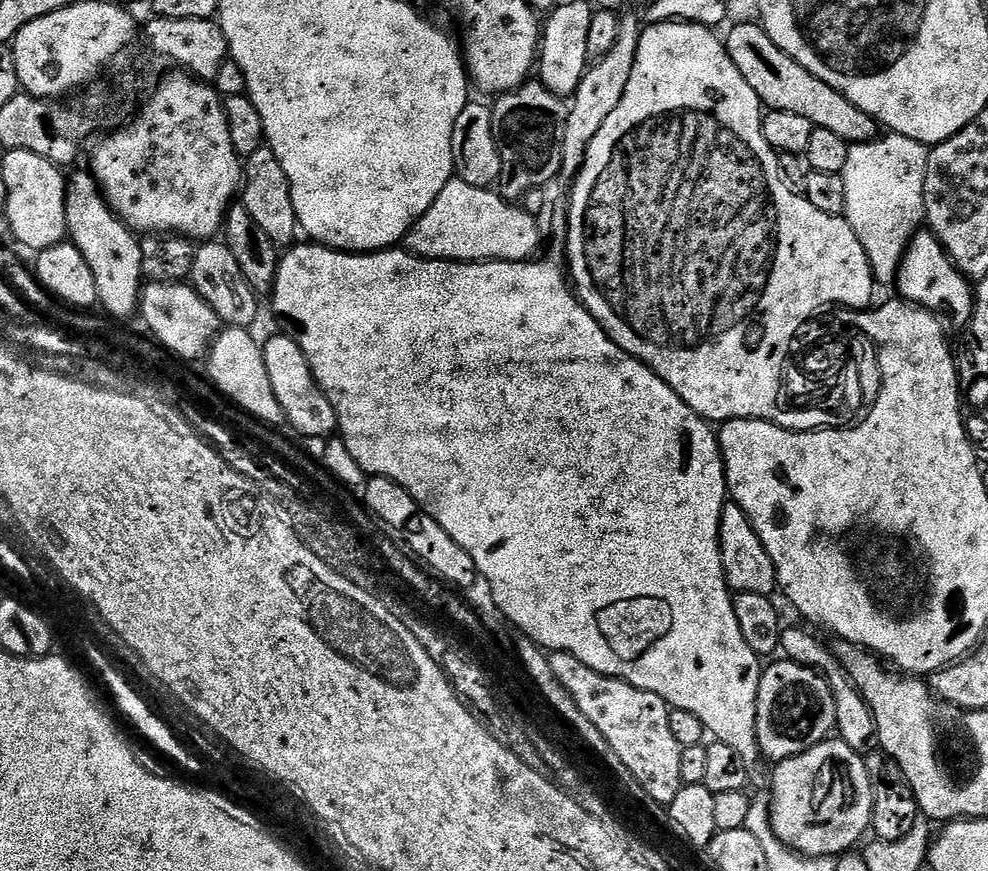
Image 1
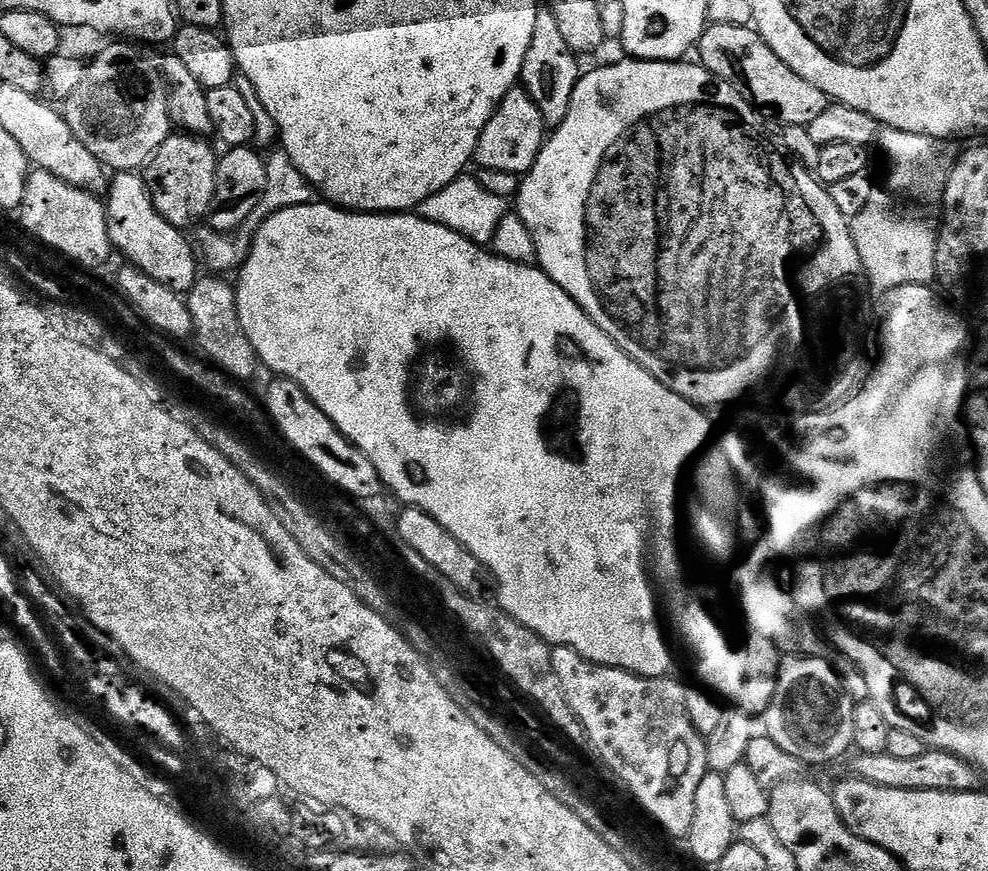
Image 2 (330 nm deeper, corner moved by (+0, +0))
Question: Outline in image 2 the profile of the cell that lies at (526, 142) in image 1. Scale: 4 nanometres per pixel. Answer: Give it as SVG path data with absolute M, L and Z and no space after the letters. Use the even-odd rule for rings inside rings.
M546 6L541 7L536 14L526 58L520 67L519 83L539 110L545 125L560 124L562 118L566 118L566 110L570 110L572 92L582 75L582 68L576 65L576 60L577 57L568 51L566 42L562 42L562 34L558 34L558 22L554 22L554 16Z

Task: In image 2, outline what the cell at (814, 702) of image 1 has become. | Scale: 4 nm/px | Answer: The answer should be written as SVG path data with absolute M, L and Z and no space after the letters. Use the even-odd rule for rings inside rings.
M794 656L781 663L774 696L762 717L763 731L783 752L793 756L801 765L828 764L831 760L838 759L847 748L853 747L854 718L852 710L854 704L846 695L846 689L836 671L837 669L826 663L825 660L809 656Z

